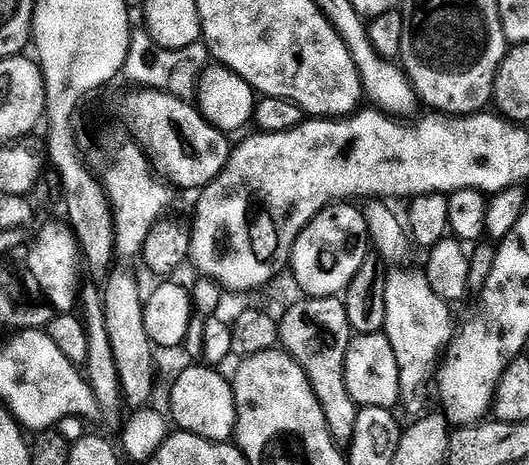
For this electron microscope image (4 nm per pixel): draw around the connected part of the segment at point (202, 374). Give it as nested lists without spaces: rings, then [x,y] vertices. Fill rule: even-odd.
[[[188,365],[172,387],[170,419],[181,431],[189,431],[215,443],[227,443],[236,434],[236,402],[231,382],[208,365]],[[200,366],[200,367],[198,367]]]

